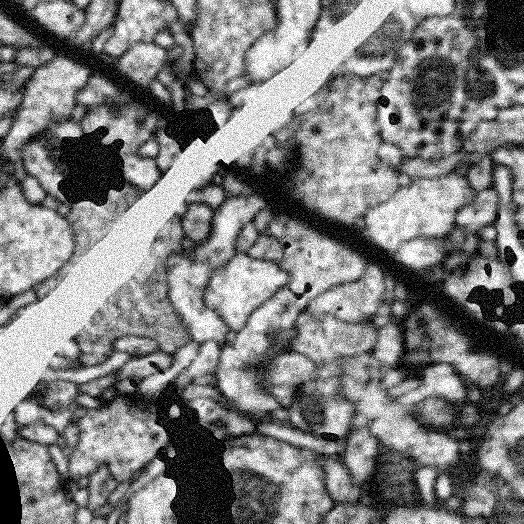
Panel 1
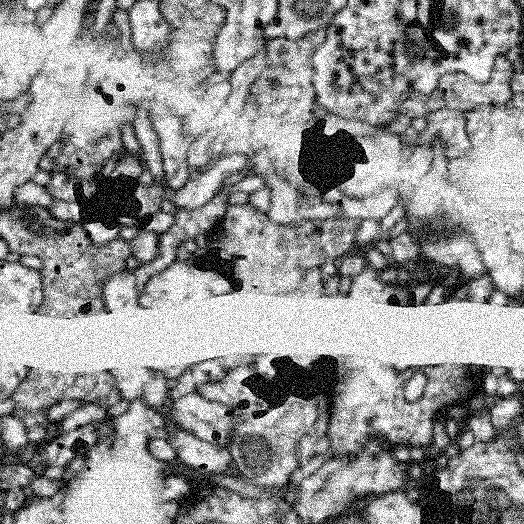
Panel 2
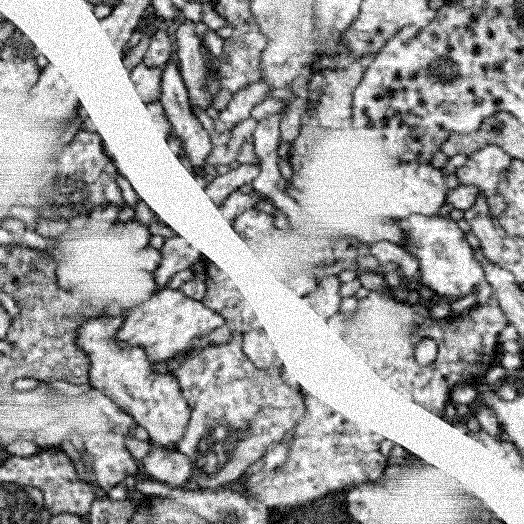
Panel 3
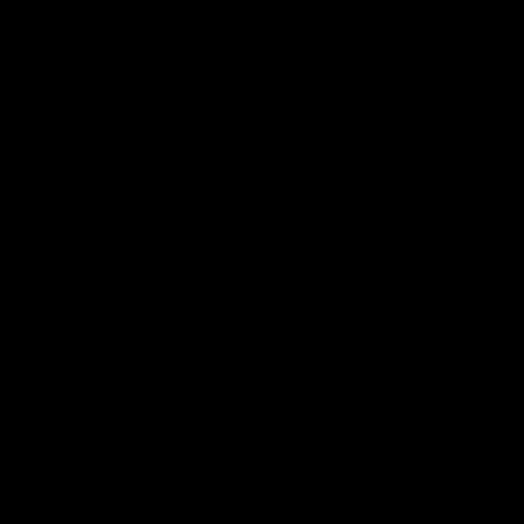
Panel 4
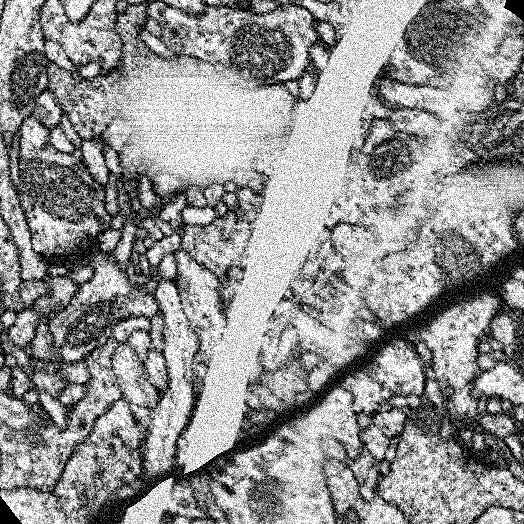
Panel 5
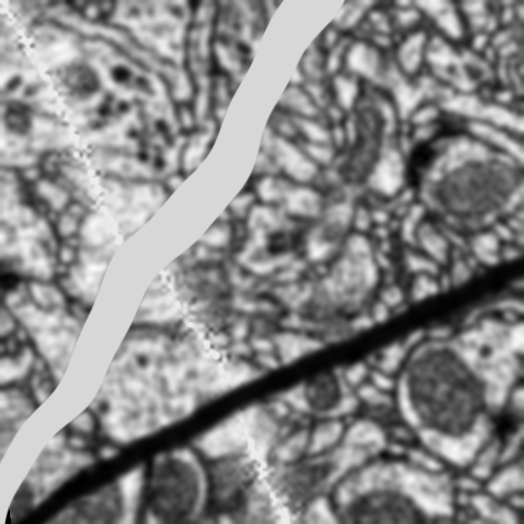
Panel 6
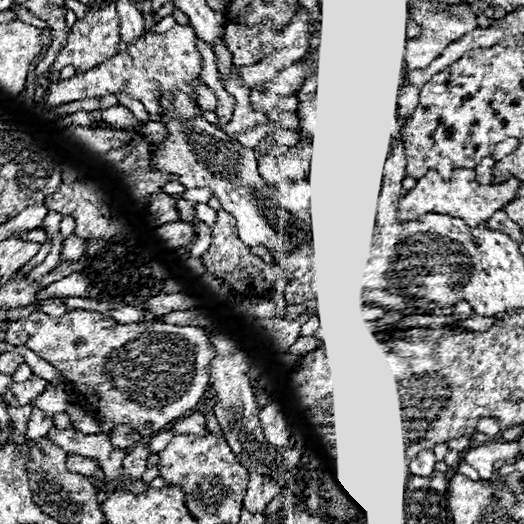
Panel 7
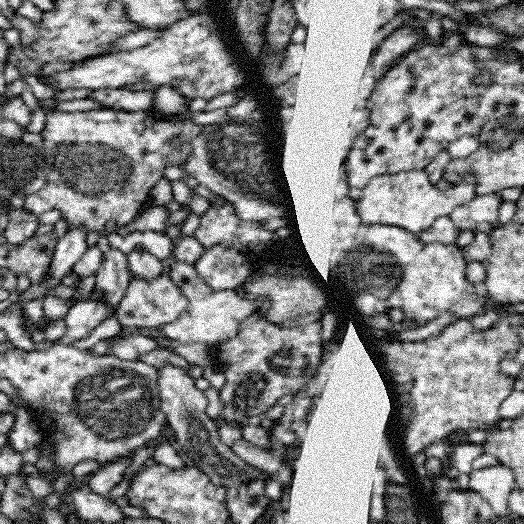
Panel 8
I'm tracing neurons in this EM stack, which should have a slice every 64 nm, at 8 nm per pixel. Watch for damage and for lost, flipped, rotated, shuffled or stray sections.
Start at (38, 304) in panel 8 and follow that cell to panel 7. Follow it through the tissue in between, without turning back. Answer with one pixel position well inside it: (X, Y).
(73, 248)

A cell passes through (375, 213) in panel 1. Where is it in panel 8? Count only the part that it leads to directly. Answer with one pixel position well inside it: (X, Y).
(404, 199)

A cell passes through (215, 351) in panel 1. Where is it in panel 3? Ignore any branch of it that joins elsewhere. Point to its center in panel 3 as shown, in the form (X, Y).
(103, 427)

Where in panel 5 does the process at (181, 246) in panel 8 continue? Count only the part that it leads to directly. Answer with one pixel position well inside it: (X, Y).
(197, 199)

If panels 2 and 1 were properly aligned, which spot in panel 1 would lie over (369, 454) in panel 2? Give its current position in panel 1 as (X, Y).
(433, 392)

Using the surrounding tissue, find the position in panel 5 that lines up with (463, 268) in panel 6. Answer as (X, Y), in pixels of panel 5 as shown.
(127, 156)

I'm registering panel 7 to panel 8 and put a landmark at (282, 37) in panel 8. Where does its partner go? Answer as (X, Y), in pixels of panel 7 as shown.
(310, 34)

